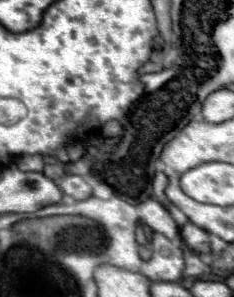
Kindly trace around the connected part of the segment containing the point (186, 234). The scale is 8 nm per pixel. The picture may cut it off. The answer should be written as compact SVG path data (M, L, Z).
M187 223L181 227L181 237L185 241L185 245L195 251L197 255L209 255L211 253L211 245L209 245L209 235L205 229L193 225L193 223Z

